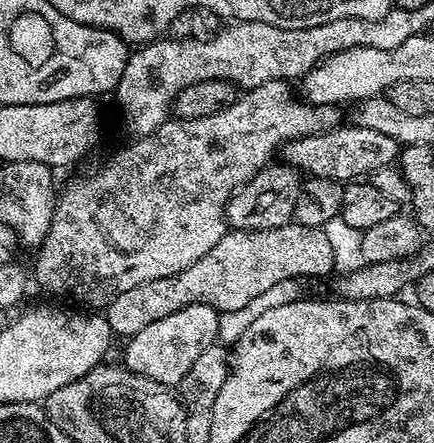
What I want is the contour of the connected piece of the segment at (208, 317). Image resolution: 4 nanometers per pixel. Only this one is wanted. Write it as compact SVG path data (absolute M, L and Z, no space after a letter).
M188 305L164 319L158 319L156 323L147 323L143 331L124 342L123 364L133 373L160 385L180 386L183 375L191 371L191 363L195 363L202 351L217 341L220 318L221 313L210 305Z

